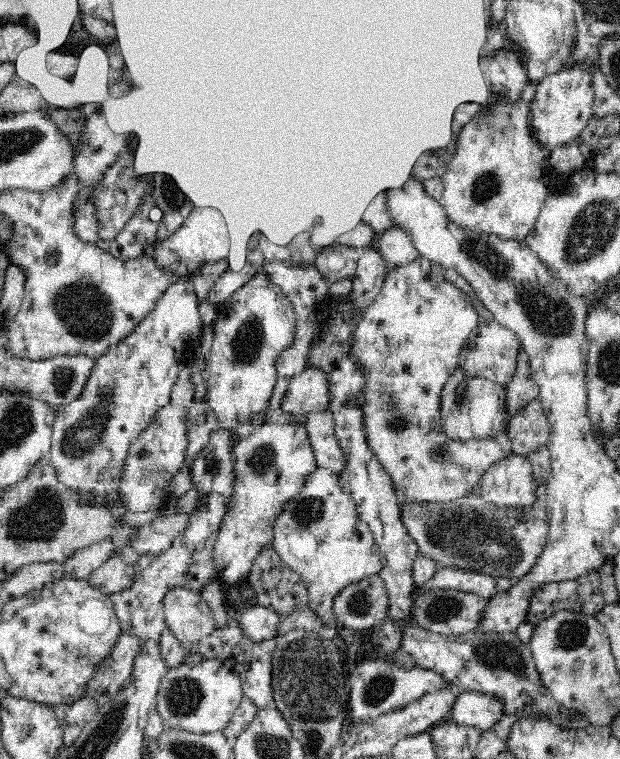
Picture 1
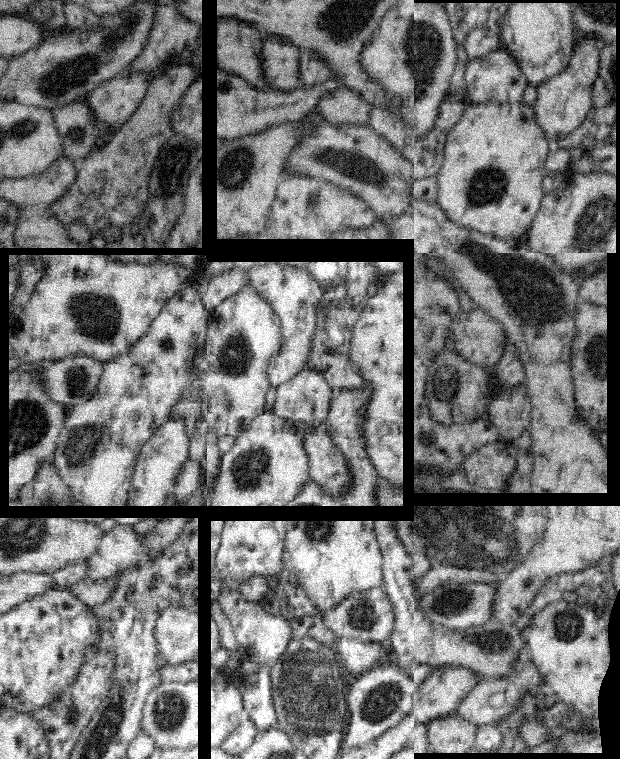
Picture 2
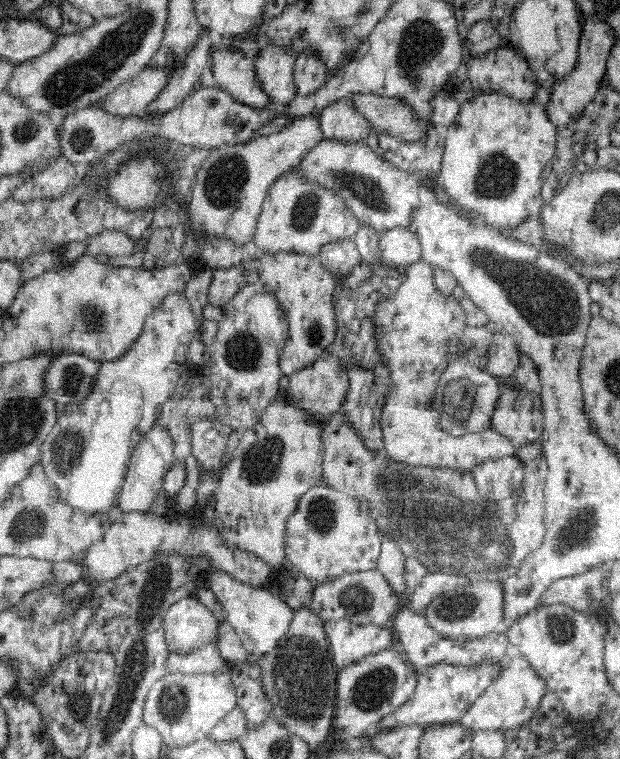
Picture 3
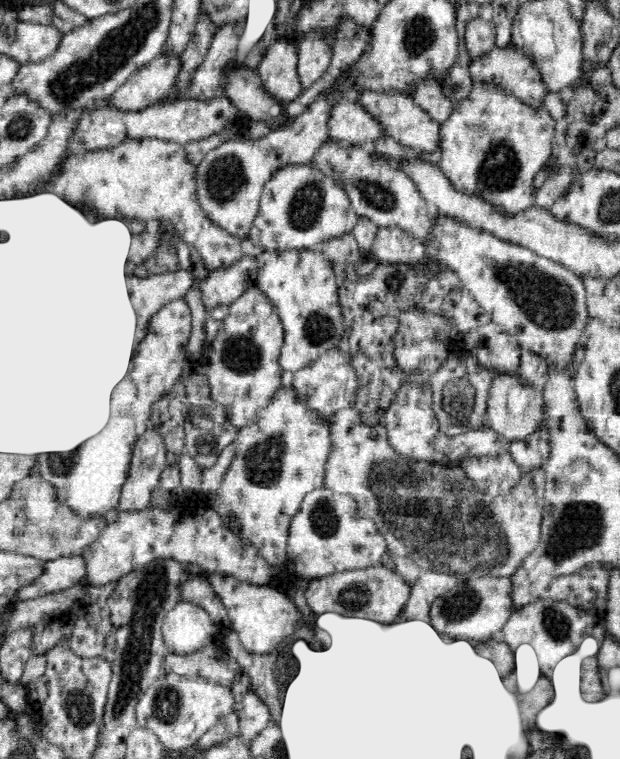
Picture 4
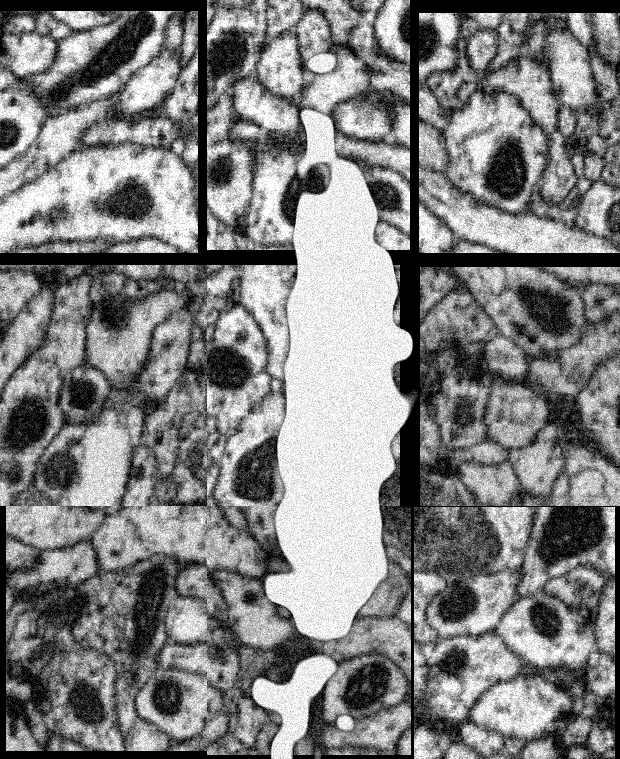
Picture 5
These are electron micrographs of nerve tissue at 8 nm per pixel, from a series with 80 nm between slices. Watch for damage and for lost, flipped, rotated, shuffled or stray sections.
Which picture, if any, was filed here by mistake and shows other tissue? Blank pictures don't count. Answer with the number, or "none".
none

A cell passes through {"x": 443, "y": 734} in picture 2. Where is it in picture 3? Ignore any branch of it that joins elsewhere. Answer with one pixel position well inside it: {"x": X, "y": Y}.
{"x": 442, "y": 744}

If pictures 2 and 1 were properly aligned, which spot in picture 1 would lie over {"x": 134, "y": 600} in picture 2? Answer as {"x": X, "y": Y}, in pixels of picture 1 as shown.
{"x": 144, "y": 588}

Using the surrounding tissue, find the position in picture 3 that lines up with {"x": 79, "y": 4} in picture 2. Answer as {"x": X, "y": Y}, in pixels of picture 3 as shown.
{"x": 84, "y": 10}

